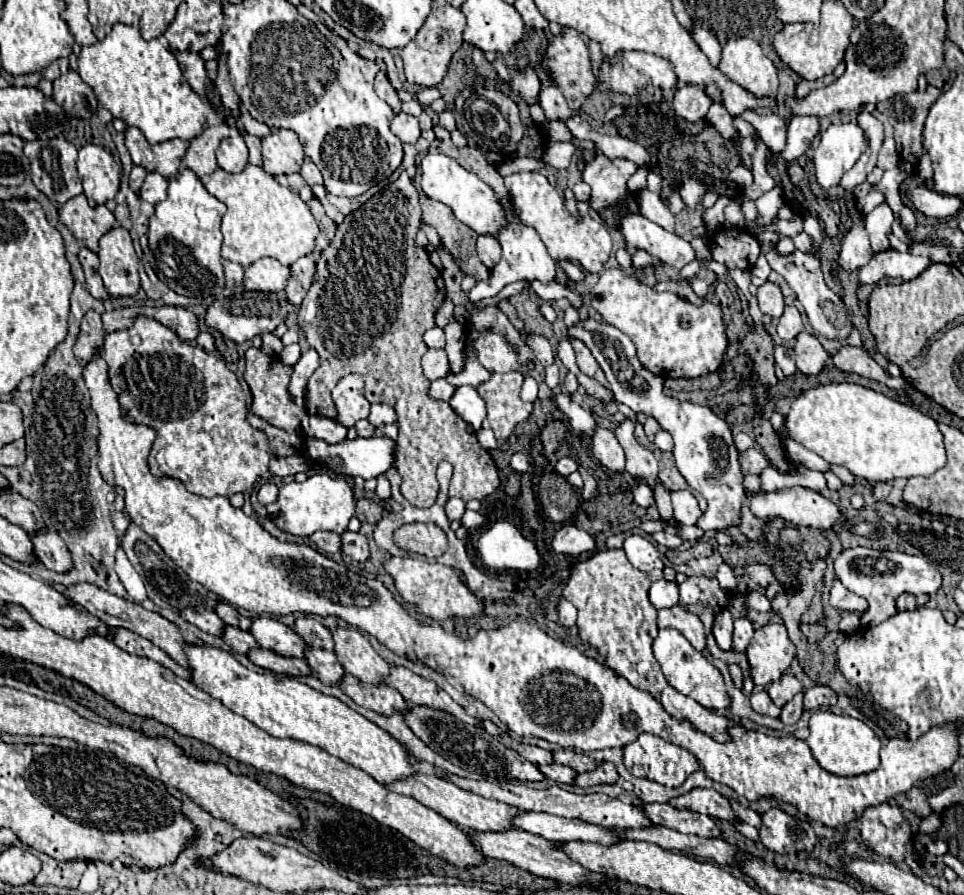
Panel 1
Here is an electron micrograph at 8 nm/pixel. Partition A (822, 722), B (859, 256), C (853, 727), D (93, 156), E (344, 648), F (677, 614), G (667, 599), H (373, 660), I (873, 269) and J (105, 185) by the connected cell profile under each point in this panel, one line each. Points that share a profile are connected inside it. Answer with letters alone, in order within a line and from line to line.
A C
B
D J
E H
F
G
I

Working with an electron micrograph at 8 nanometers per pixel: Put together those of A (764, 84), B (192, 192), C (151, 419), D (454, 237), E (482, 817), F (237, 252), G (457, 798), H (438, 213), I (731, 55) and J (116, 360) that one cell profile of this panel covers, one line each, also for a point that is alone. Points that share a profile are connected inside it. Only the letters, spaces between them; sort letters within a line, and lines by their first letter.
A I
B
C J
D H
E G
F

